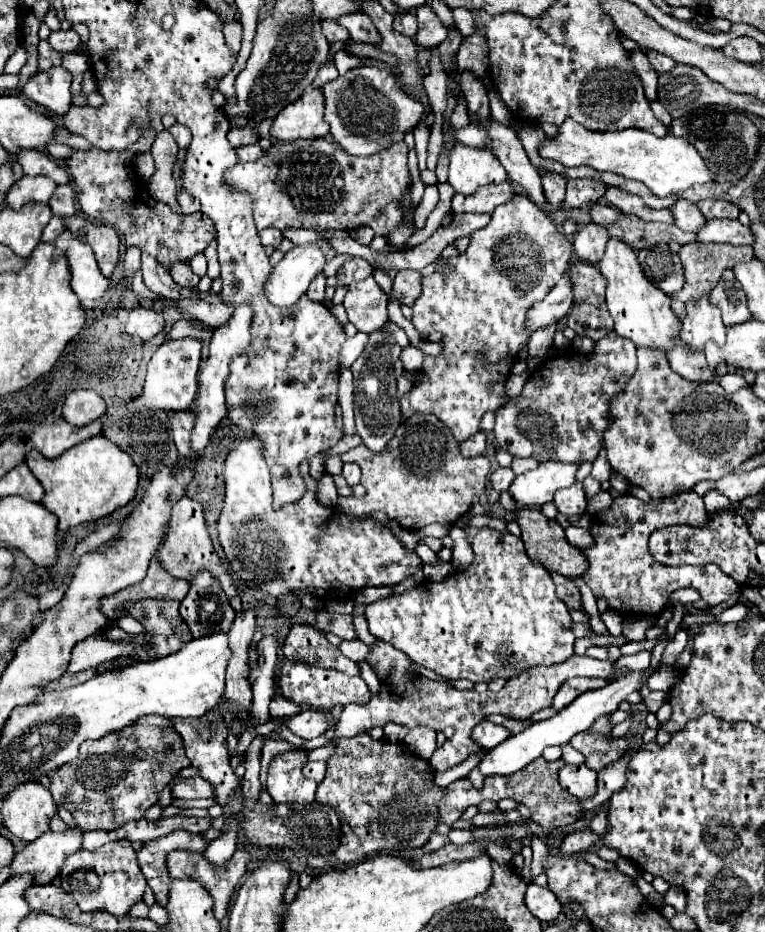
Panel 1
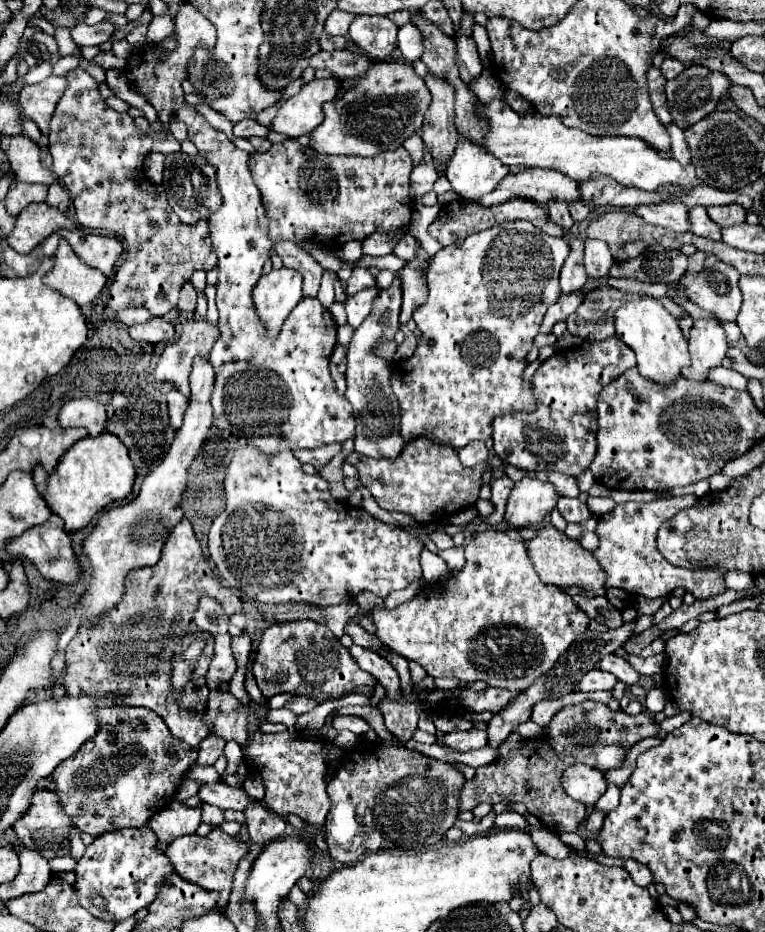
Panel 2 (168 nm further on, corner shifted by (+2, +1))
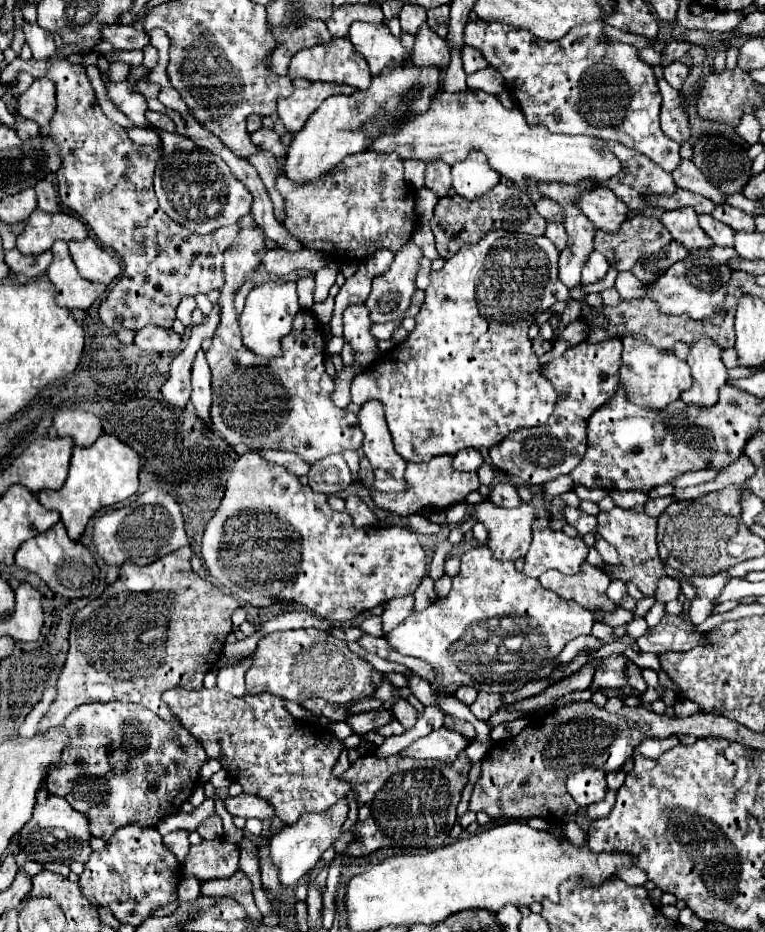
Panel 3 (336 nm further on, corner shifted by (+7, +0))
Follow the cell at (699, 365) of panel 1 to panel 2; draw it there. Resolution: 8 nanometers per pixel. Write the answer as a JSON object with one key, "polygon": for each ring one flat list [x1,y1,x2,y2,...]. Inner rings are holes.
{"polygon":[[720,366,720,368,712,368,708,380,718,382,718,384,722,384,722,386,736,388,736,390,746,390,746,386,748,386,748,378,744,378,744,376,738,374,736,370,728,370,728,368,722,368,722,366]]}

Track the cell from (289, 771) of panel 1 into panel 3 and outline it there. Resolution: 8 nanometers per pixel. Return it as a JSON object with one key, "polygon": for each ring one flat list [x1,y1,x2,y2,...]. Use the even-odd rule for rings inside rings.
{"polygon":[[203,687,203,691,191,691,191,693,179,691,179,689,167,691,163,693,163,701,171,707,173,715,181,721,181,725,201,741,207,757,219,759,223,769,235,781,241,783,245,793,265,799,273,807,275,815,287,825,293,825,303,813,327,811,337,801,347,797,347,791,349,791,347,783,331,777,331,769,339,753,343,751,341,739,337,739,331,731,327,731,327,741,325,741,321,733,305,729,303,723,299,723,295,717,287,713,281,697,271,693,233,697,229,693,219,691,217,687,213,689]]}

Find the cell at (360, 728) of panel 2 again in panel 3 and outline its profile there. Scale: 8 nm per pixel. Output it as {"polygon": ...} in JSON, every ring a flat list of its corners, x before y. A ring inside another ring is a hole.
{"polygon":[[369,711,369,713,359,713,359,715,353,715,347,719,347,723,351,725,351,729,357,733,357,735,365,735,369,731,375,731,379,729,381,725,385,725,389,719,391,719,391,711]]}

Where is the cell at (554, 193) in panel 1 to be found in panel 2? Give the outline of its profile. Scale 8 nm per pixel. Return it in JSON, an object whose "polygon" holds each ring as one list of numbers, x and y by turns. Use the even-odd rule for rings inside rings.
{"polygon":[[548,202,548,216,552,222,556,222,558,226,564,228,564,236,570,234,574,220,568,214,568,202]]}

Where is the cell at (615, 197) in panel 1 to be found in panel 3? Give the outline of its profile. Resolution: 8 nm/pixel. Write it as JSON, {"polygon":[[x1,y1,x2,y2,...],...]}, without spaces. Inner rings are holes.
{"polygon":[[681,207,673,211,661,213,659,221,669,229,673,239,687,249,707,249,713,247,711,239,707,239,705,231,697,223,697,213,691,207]]}

